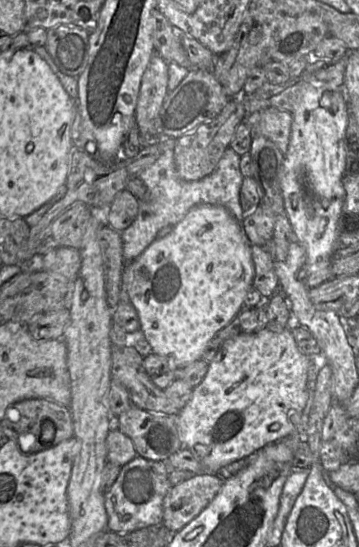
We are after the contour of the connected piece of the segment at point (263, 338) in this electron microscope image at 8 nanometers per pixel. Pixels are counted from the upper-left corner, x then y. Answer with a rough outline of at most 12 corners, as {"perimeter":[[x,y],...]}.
{"perimeter":[[289,328],[223,342],[176,415],[205,472],[301,430]]}

